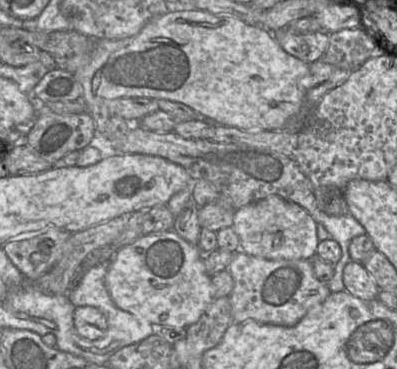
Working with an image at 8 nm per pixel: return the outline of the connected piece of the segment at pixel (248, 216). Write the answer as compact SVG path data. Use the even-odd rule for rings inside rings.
M270 195L234 211L233 230L240 238L240 250L265 259L312 259L319 243L317 223L300 205Z

